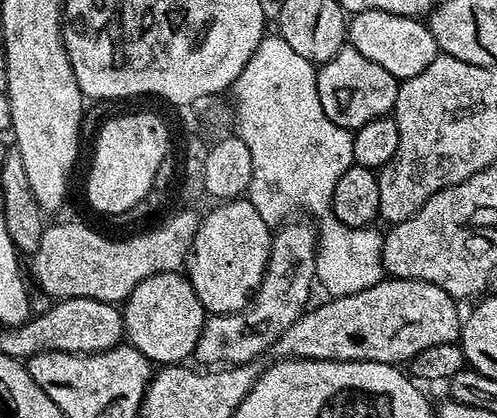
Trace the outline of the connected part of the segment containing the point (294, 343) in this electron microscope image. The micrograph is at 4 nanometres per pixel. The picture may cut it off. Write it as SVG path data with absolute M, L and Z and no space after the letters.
M383 278L369 289L325 301L316 309L313 307L303 312L294 326L272 344L270 352L276 360L361 360L400 366L429 346L442 346L442 342L454 344L460 339L462 312L456 309L459 308L458 302L446 294L442 286L434 286L425 280Z

